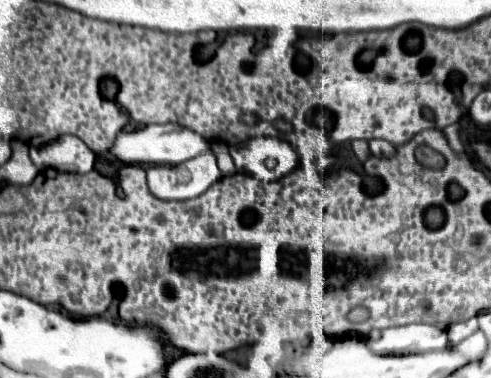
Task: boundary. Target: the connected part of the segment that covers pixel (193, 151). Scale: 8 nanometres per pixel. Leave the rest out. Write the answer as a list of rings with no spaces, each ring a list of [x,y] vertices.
[[[150,124],[134,132],[120,132],[110,146],[110,154],[114,154],[122,164],[134,166],[134,164],[182,164],[206,150],[208,142],[198,136],[196,132],[190,132],[188,128],[182,128],[178,124]]]

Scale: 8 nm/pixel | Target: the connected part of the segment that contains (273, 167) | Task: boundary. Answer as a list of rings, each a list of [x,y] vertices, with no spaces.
[[[252,138],[244,144],[230,146],[236,170],[258,180],[278,180],[298,166],[296,150],[278,138]]]

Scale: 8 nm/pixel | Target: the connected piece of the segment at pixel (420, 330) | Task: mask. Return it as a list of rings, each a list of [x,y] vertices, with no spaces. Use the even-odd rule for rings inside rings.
[[[410,324],[410,326],[384,330],[378,342],[366,340],[366,344],[372,352],[378,352],[378,354],[406,356],[406,354],[442,350],[448,346],[448,336],[444,330],[430,324]]]

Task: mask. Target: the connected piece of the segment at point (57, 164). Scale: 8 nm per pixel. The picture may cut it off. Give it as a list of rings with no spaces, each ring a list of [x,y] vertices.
[[[60,136],[58,140],[30,148],[30,158],[38,168],[58,168],[62,172],[90,172],[94,166],[94,152],[76,136]]]

